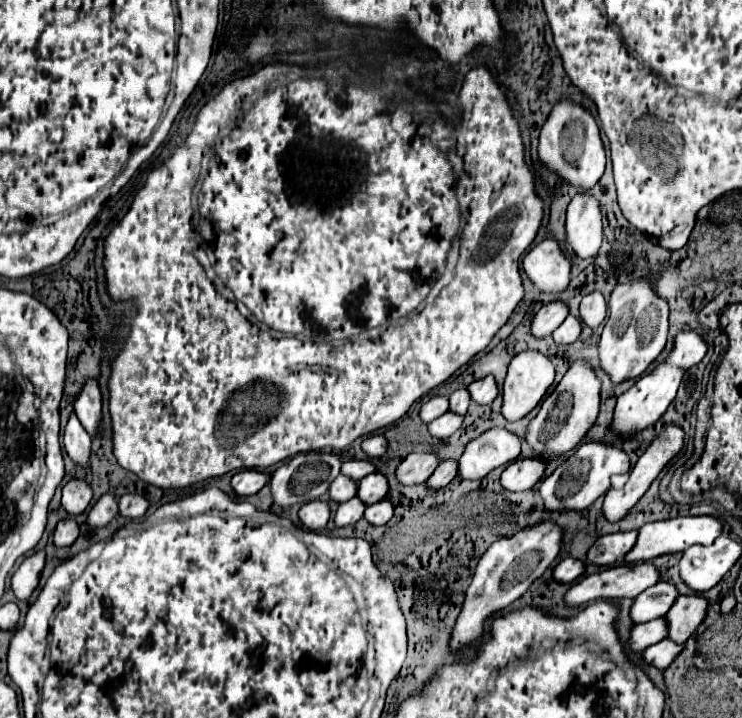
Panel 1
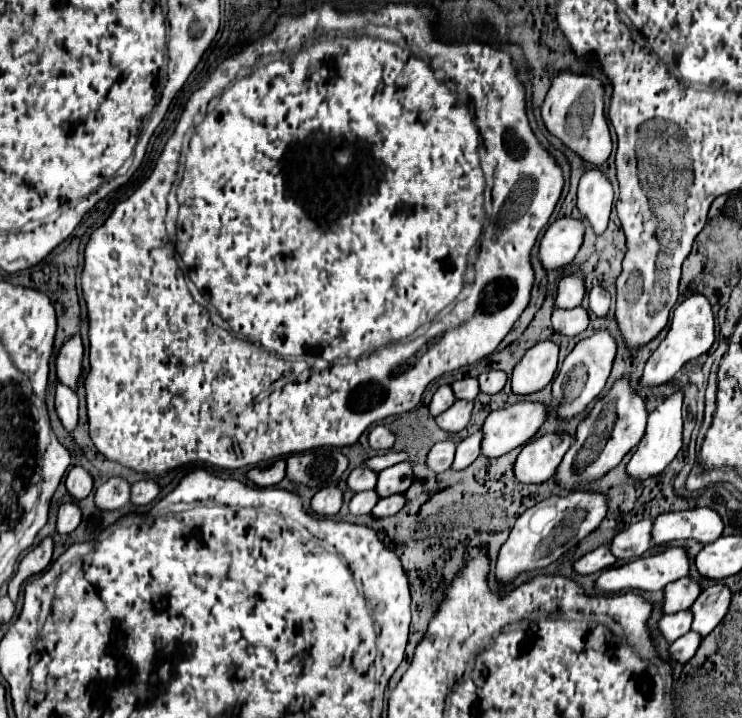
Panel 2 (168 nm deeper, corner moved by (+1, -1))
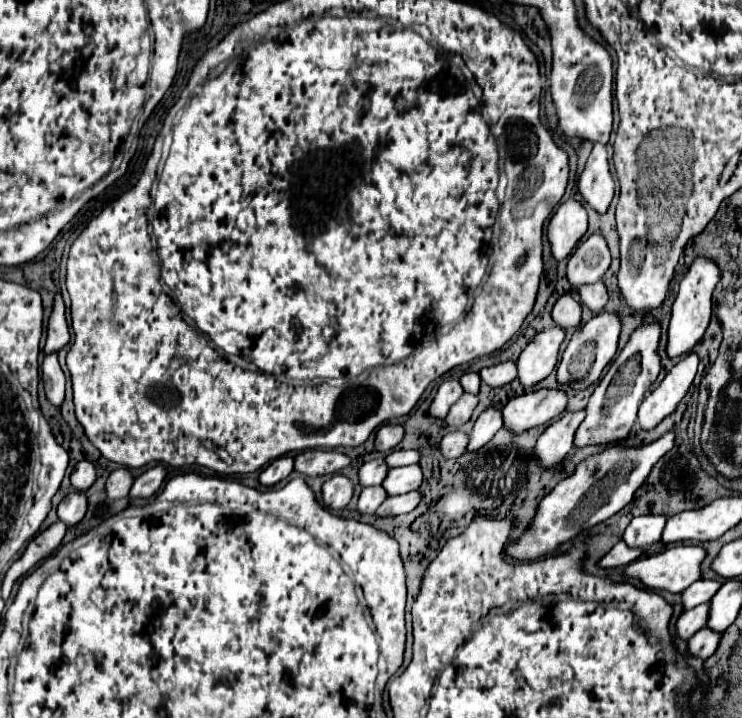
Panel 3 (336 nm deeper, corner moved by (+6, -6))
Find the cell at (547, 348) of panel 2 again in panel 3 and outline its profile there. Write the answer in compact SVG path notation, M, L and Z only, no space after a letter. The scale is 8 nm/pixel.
M553 327L537 333L533 341L523 349L517 361L519 381L523 387L533 387L543 381L557 365L557 353L565 339L565 331Z

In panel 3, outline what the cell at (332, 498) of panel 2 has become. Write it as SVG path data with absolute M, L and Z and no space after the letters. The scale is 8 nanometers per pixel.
M333 475L323 483L321 499L325 507L339 511L351 501L351 497L353 497L353 485L345 475Z

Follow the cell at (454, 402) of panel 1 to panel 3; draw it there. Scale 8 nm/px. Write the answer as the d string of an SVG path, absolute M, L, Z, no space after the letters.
M465 373L461 377L461 387L465 393L471 393L471 395L477 395L479 393L479 385L481 385L481 379L477 373Z

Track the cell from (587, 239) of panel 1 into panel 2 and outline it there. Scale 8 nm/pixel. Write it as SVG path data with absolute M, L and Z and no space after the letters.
M594 166L584 172L578 184L578 210L592 224L596 234L602 234L608 226L612 208L612 184L602 166Z

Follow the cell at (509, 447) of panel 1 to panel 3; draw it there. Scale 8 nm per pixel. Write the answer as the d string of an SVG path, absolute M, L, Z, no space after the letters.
M537 389L503 405L503 427L511 435L521 435L533 427L547 425L557 419L567 407L567 389Z

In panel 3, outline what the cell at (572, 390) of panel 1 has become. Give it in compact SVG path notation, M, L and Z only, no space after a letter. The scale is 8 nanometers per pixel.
M599 313L587 325L579 327L573 333L573 337L571 337L571 341L563 353L563 359L557 367L557 383L577 387L577 389L587 389L593 383L597 383L603 369L615 357L619 331L621 331L621 323L619 323L619 317L615 313Z

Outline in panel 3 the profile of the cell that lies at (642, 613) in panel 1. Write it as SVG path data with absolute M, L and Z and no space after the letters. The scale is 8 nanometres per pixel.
M695 581L681 593L683 609L691 609L701 603L707 603L713 597L713 593L717 593L719 585L721 583L717 583L717 581Z

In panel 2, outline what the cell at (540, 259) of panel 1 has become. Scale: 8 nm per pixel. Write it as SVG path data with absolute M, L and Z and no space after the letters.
M564 216L554 220L542 236L540 260L546 270L556 270L574 260L584 240L582 220Z

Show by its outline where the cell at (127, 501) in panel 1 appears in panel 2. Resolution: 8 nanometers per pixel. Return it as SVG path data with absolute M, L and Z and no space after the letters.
M140 480L132 486L132 502L134 504L148 504L160 494L160 486L156 480Z

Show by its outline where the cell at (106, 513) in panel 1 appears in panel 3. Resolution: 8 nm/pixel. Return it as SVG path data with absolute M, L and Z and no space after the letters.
M117 469L109 475L107 479L107 485L105 485L105 491L107 491L107 497L109 499L123 499L129 495L129 489L131 489L131 483L133 483L133 475L127 471L127 469Z

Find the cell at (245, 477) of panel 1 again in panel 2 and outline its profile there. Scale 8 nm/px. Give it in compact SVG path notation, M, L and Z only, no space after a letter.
M276 460L272 464L256 466L248 472L248 478L256 486L276 486L286 476L286 460Z

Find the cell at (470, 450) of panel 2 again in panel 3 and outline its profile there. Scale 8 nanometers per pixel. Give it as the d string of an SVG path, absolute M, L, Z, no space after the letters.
M491 407L487 411L483 411L479 415L471 435L469 435L467 451L473 453L473 451L479 451L481 447L485 447L501 427L503 427L503 423L501 423L501 413L499 411L491 409Z

